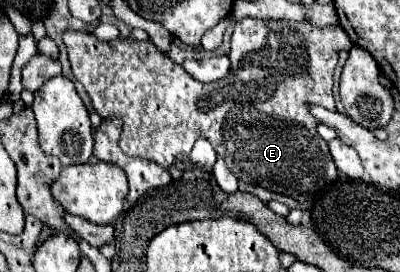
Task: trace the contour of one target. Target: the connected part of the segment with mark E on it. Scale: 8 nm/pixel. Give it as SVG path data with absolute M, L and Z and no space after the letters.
M245 18L233 26L231 50L227 54L231 60L229 74L209 84L201 84L199 80L191 78L181 64L169 60L153 42L135 42L129 38L101 42L91 32L65 30L63 44L69 52L73 76L85 86L97 114L101 118L115 114L123 118L125 124L119 138L119 148L127 156L151 160L167 170L179 154L191 152L197 138L207 138L217 156L227 162L227 168L241 182L291 196L297 202L311 200L325 184L337 178L327 142L317 134L319 120L309 112L309 106L317 104L331 112L337 110L331 92L333 70L337 64L337 54L341 50L351 50L353 46L341 24L315 28L307 22Z

